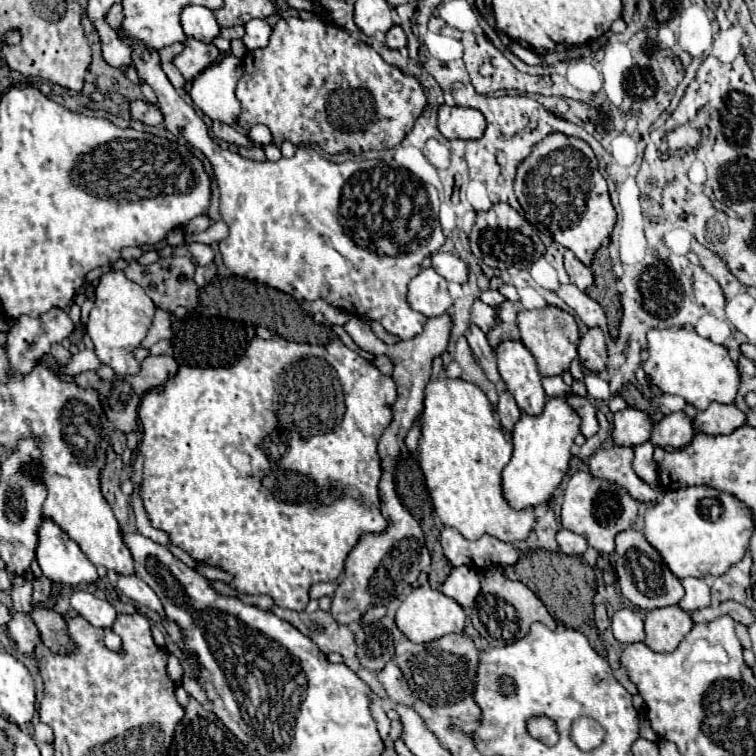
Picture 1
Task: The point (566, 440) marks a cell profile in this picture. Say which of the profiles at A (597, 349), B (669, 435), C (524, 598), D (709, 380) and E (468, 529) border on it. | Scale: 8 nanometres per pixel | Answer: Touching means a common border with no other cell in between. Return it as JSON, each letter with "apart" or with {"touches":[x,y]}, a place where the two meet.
{"A":"apart","B":"apart","C":"apart","D":"apart","E":{"touches":[502,484]}}

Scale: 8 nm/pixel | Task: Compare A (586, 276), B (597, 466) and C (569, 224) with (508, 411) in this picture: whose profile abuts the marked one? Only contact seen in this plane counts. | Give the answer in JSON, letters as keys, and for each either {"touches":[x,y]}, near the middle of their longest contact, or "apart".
{"A":"apart","B":"apart","C":"apart"}

